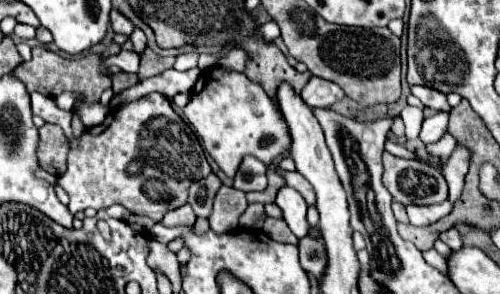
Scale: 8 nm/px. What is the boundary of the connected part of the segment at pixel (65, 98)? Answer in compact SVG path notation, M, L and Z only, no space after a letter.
M63 91L55 101L57 101L57 105L59 105L61 109L69 109L69 111L71 111L73 105L79 101L79 95L77 95L77 93L67 93L67 91Z

